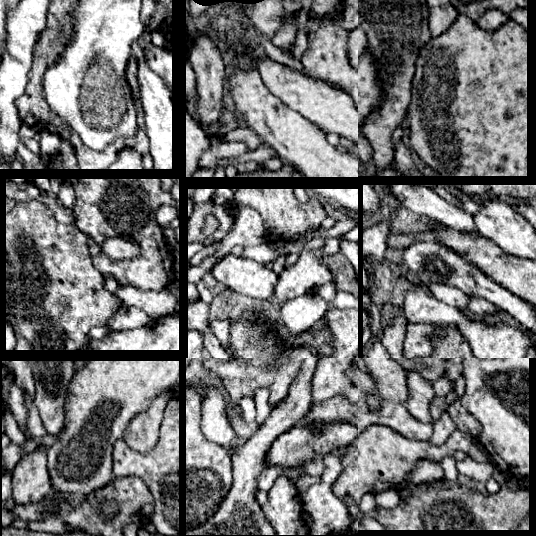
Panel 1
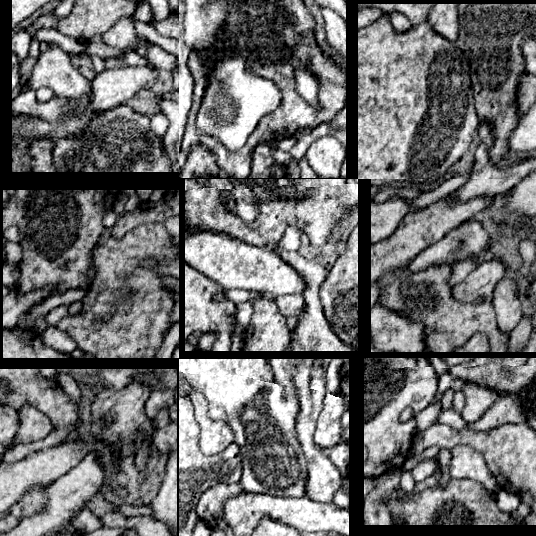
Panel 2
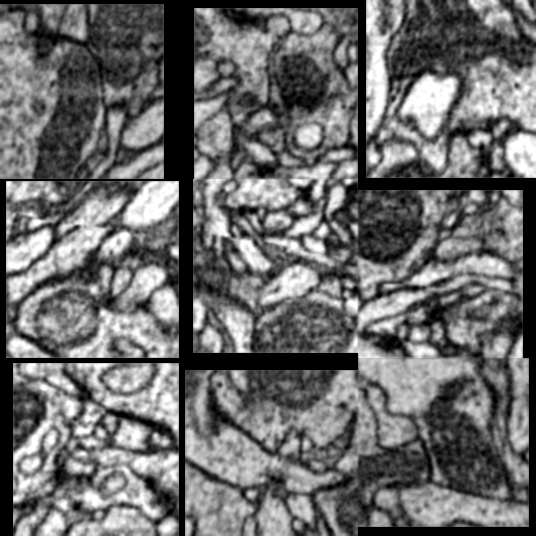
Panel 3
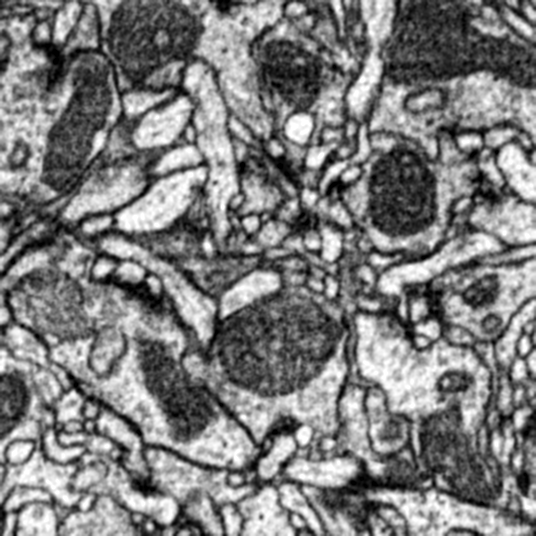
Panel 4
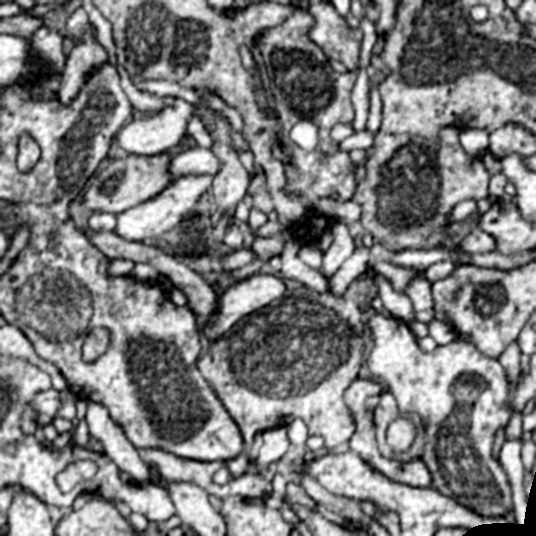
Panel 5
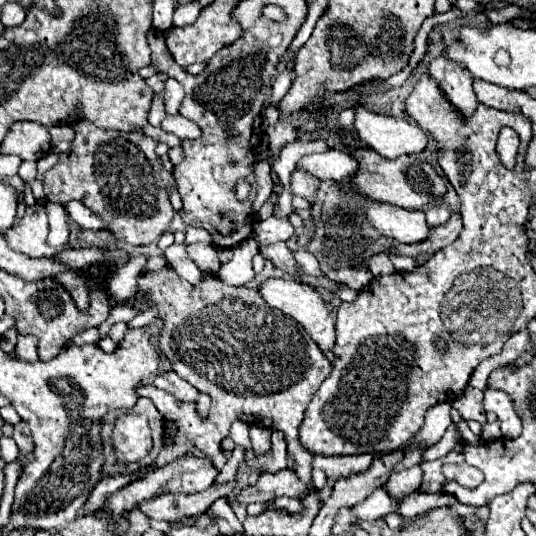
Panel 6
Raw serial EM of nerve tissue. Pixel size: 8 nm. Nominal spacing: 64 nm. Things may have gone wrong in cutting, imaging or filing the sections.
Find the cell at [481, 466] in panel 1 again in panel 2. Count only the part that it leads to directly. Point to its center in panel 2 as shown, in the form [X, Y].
[426, 468]

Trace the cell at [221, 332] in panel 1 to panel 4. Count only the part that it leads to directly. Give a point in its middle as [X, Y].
[332, 283]

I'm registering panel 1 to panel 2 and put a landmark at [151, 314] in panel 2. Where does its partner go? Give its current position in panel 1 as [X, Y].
[29, 291]

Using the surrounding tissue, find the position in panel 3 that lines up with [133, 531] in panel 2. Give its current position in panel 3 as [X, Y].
[322, 174]

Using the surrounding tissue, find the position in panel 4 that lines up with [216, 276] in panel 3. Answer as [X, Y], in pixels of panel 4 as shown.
[188, 282]

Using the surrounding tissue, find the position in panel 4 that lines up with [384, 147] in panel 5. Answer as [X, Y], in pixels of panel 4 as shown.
[376, 144]

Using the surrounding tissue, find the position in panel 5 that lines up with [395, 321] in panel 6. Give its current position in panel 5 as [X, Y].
[140, 321]

